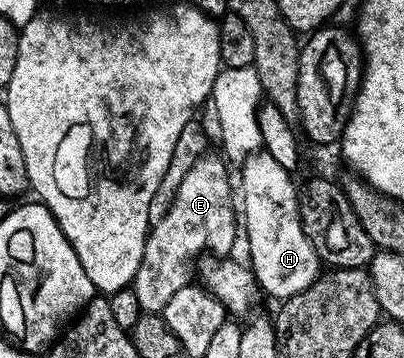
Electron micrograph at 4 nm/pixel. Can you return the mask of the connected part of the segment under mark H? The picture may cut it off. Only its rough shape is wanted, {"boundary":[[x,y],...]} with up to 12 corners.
{"boundary":[[241,163],[241,222],[258,289],[274,300],[321,273],[292,171]]}

